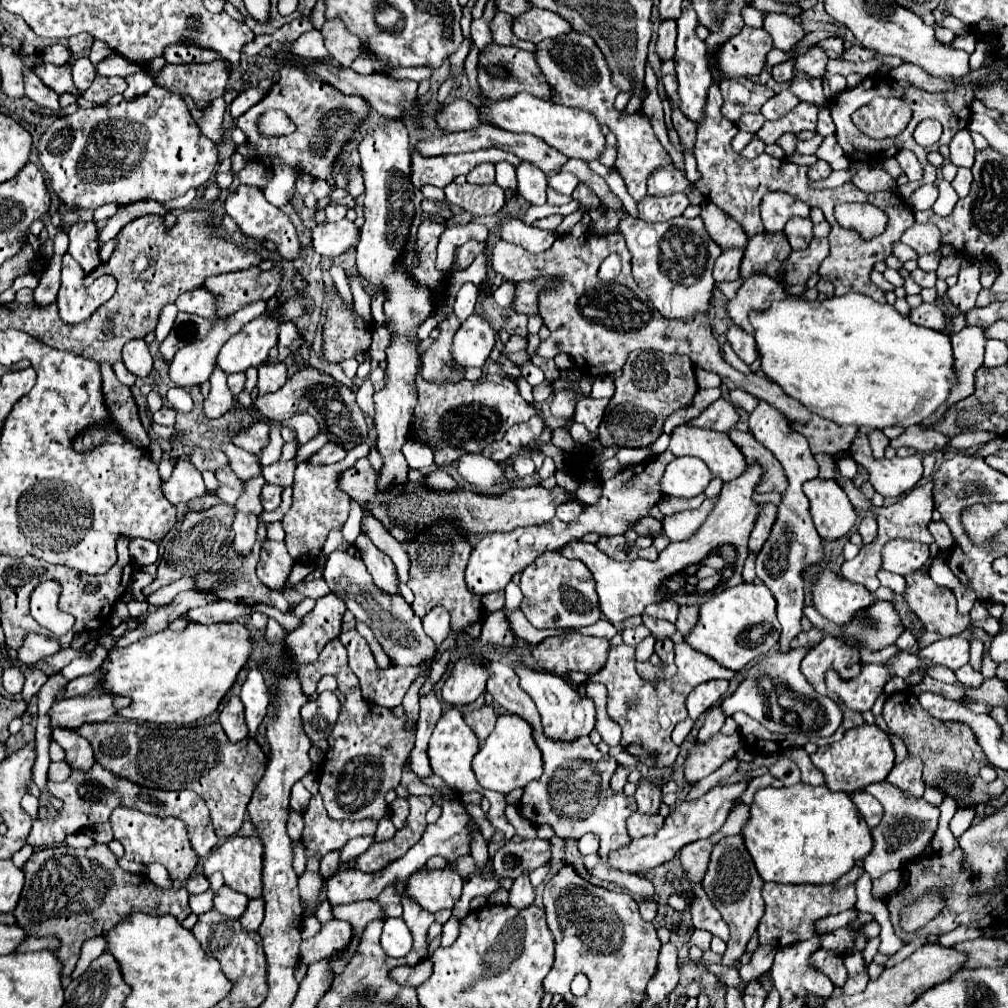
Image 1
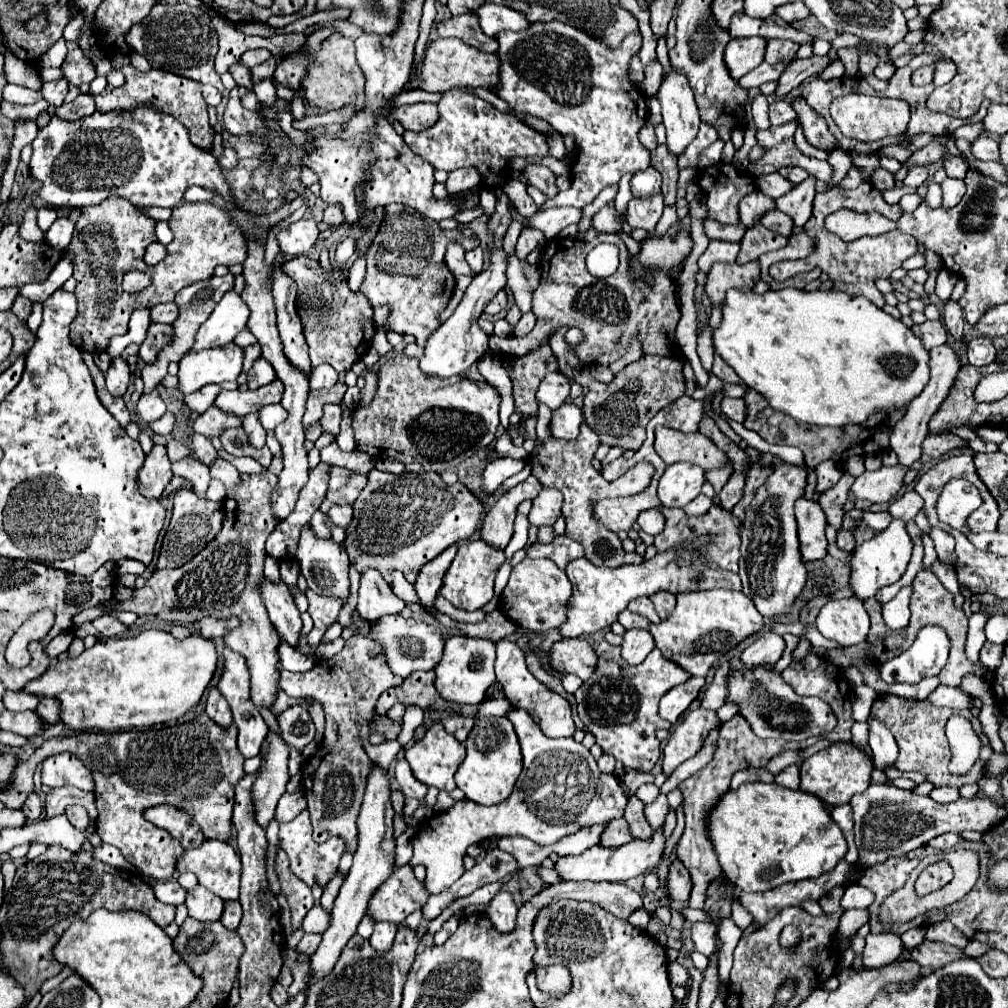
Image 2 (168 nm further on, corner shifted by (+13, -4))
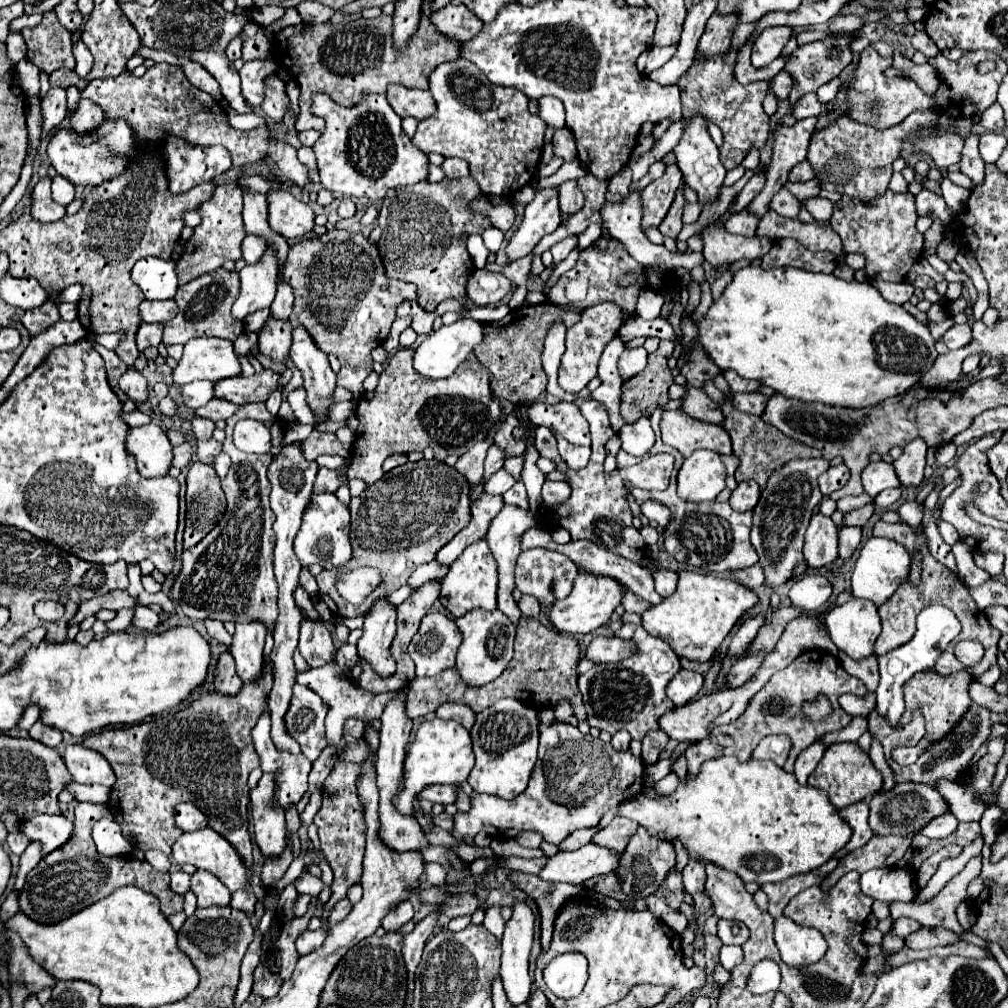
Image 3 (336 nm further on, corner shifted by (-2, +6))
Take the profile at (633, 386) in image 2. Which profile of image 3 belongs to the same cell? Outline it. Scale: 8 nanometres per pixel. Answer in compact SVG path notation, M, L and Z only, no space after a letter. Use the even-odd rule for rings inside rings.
M661 341L659 349L649 355L647 367L623 385L621 417L627 423L637 421L641 415L651 415L659 405L669 401L667 389L673 383L667 359L673 353L673 341Z

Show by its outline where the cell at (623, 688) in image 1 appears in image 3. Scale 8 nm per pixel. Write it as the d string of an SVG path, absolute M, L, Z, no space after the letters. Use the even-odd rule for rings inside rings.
M623 623L623 627L615 635L623 639L633 639L637 643L637 653L615 665L599 663L583 673L583 677L579 675L579 689L583 691L587 723L611 735L617 729L625 729L631 733L633 739L641 741L647 731L659 729L659 717L675 707L665 695L665 687L671 677L681 671L681 665L675 651L667 643L663 643L663 639L651 637L641 625Z

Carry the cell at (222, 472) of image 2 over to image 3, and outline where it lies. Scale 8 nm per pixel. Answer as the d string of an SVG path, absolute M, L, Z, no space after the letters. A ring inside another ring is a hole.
M213 437L207 441L197 441L197 457L199 461L213 465L213 457L221 453L221 443L217 443Z

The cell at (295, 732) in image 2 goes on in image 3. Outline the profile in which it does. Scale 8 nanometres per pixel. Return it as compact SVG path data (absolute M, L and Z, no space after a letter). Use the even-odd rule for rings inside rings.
M295 685L291 705L287 709L287 733L301 745L303 755L313 763L329 745L325 739L327 705L309 687Z

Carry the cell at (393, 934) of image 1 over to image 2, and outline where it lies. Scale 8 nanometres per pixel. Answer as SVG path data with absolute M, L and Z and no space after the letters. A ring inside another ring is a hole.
M376 923L374 933L372 933L372 937L368 941L376 951L384 953L384 951L388 951L392 947L394 935L396 935L396 925L394 923Z

